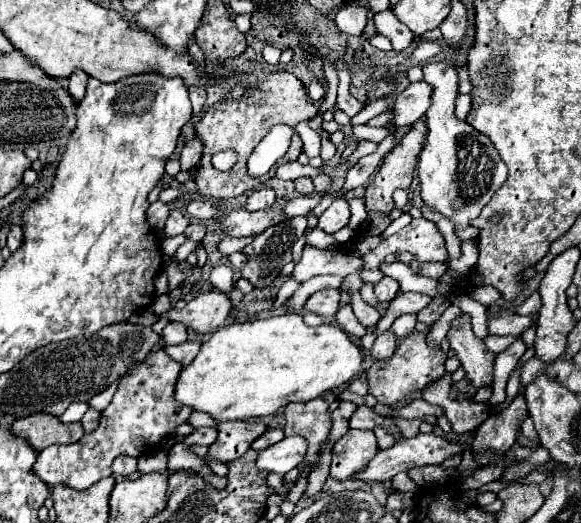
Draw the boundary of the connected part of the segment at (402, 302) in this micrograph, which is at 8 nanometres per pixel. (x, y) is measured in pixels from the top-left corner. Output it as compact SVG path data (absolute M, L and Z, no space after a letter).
M398 292L398 296L388 304L386 314L380 318L376 326L376 334L390 328L390 324L404 312L420 312L432 298L426 294L414 294L414 292Z

